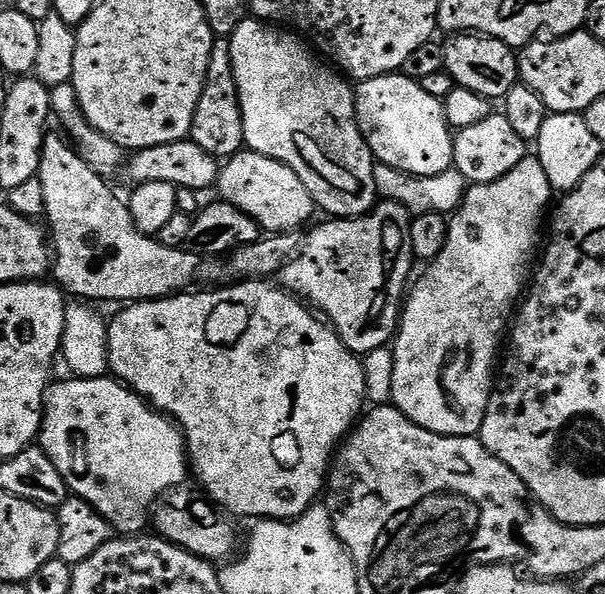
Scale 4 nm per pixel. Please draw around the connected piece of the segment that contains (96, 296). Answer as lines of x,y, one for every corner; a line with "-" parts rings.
46,136
41,148
37,178
43,183
44,220
49,221
47,233
51,238
51,277
70,298
84,299
89,303
160,301
162,297
172,297
188,290
192,281
213,277
220,269
222,272
223,265
220,260
206,259
184,248
167,247
150,234
141,233
139,227
135,227
135,219
128,204
113,194
110,182
100,177
81,158
76,148
64,136
61,137

